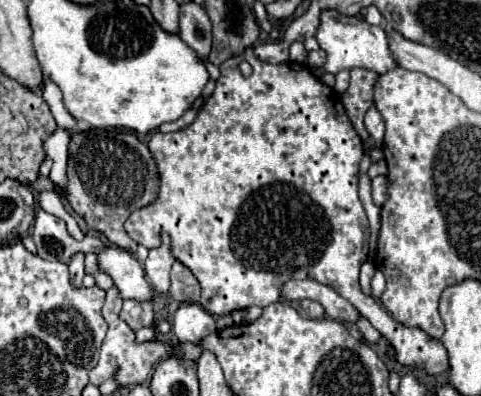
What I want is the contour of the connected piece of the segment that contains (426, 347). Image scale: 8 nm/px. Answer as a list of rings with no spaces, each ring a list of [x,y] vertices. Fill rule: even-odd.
[[[247,48],[243,54],[233,56],[229,60],[225,60],[221,66],[221,76],[217,80],[215,92],[205,100],[203,108],[199,110],[197,118],[183,130],[177,132],[169,132],[169,134],[161,134],[155,132],[149,140],[149,150],[151,156],[157,164],[157,172],[159,172],[159,198],[157,202],[153,202],[147,208],[135,210],[129,220],[125,222],[125,230],[127,234],[137,242],[143,244],[145,248],[157,248],[161,244],[161,234],[169,234],[171,236],[171,252],[175,256],[175,260],[179,260],[183,266],[187,266],[193,276],[199,280],[201,284],[201,300],[199,304],[213,316],[223,316],[223,314],[231,314],[235,310],[245,310],[249,306],[259,306],[265,308],[273,302],[279,302],[281,298],[281,286],[287,280],[303,280],[303,278],[313,278],[321,284],[331,286],[339,296],[343,296],[345,300],[349,300],[359,312],[361,316],[365,316],[395,348],[397,352],[397,362],[401,362],[403,366],[419,366],[429,374],[439,374],[443,370],[449,368],[449,360],[447,360],[447,352],[443,348],[443,344],[439,340],[431,340],[423,330],[419,328],[407,328],[403,324],[397,324],[383,308],[381,304],[371,298],[365,296],[359,288],[359,268],[365,262],[365,234],[368,232],[368,218],[363,204],[357,196],[357,184],[359,184],[359,162],[363,158],[363,142],[357,136],[351,120],[345,114],[345,108],[339,100],[339,94],[329,88],[327,84],[323,84],[317,76],[313,76],[313,72],[305,66],[305,64],[297,64],[297,62],[283,62],[283,64],[269,64],[269,62],[261,62],[255,58],[253,48]],[[247,60],[253,66],[253,74],[249,78],[245,78],[239,72],[239,62]]]

